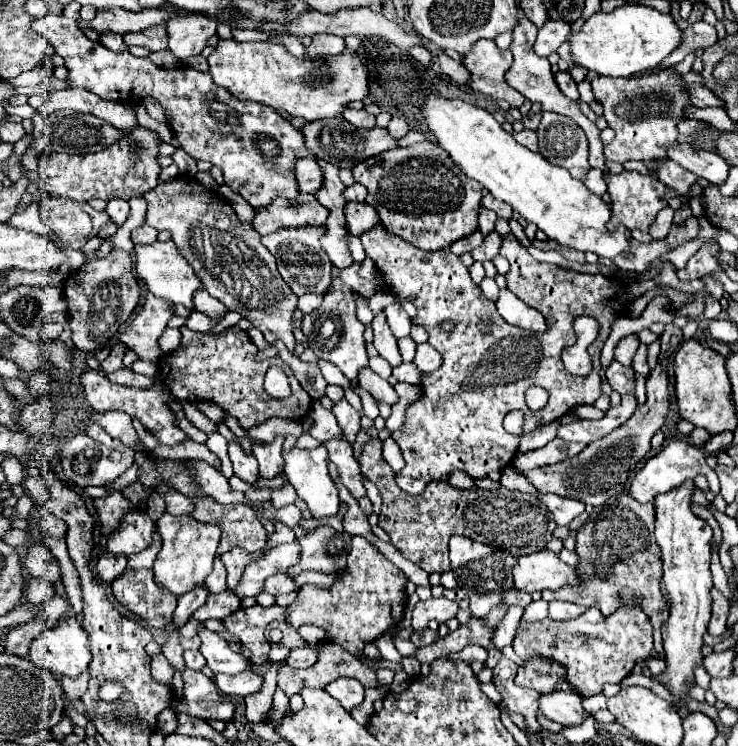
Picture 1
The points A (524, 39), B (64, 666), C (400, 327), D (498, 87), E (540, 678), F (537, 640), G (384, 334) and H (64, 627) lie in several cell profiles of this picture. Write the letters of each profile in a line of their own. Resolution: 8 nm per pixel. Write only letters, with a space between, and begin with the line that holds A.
A
B H
C
D
E
F
G

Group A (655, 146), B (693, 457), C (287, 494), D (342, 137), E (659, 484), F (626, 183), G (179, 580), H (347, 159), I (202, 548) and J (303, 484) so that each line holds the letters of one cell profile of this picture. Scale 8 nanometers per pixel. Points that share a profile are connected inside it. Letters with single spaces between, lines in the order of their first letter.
A
B E
C
D H
F
G I
J

